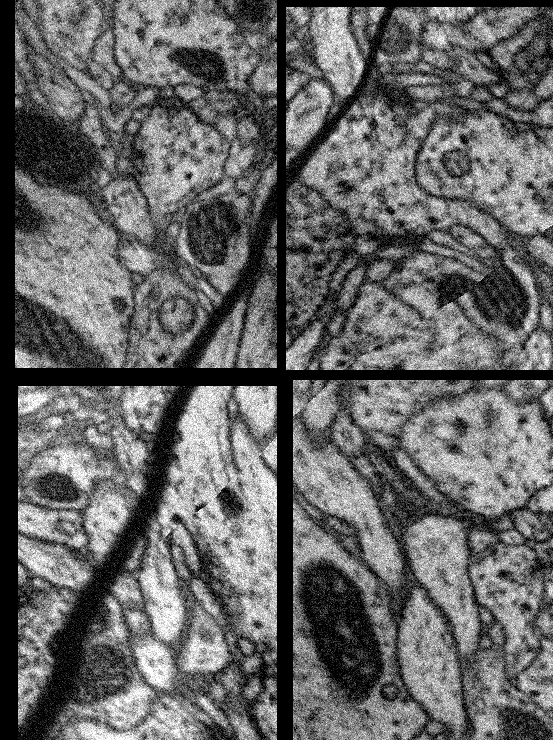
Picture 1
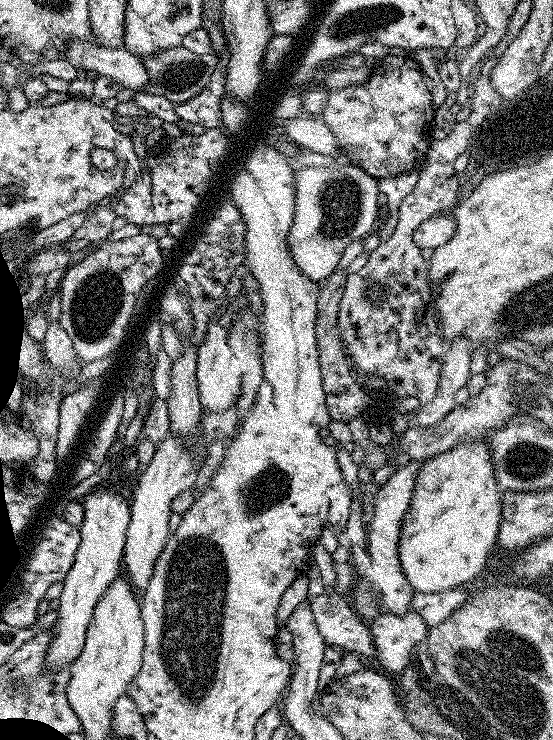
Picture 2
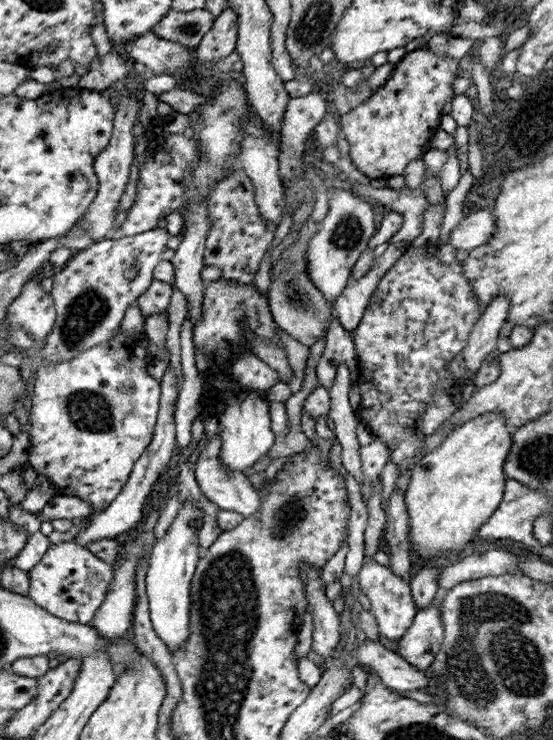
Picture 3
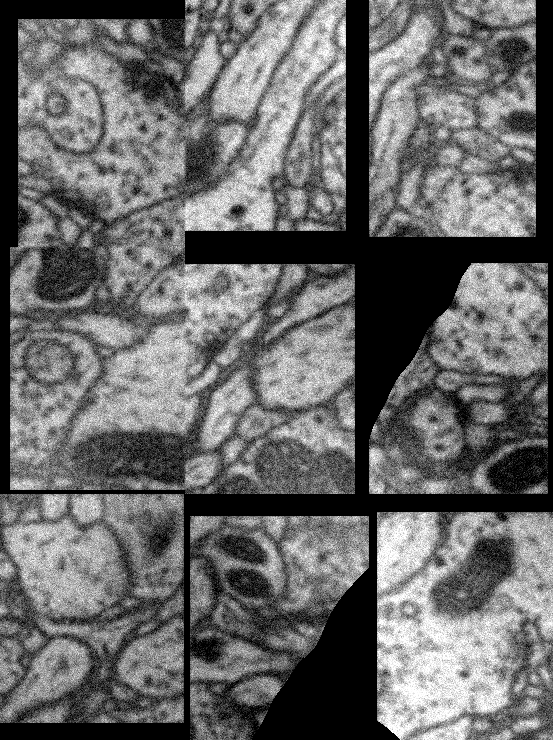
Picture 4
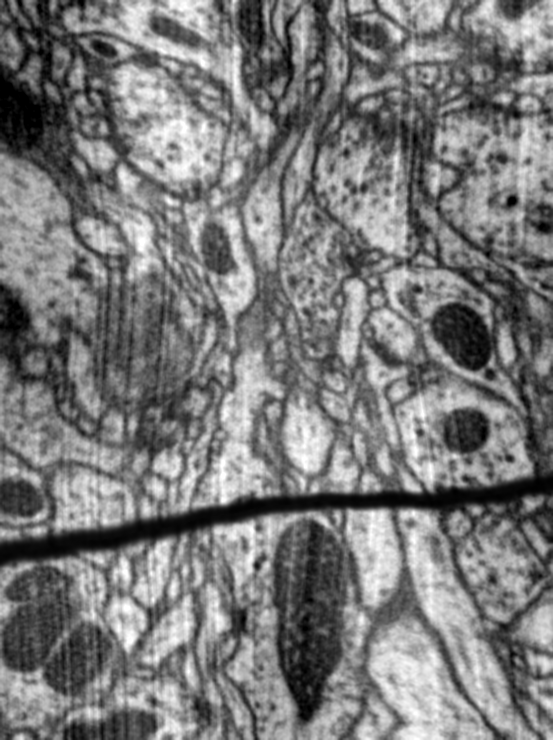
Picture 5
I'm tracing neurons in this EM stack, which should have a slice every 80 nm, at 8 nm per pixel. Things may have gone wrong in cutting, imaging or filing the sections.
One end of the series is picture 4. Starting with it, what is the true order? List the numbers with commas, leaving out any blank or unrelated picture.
4, 1, 2, 5, 3

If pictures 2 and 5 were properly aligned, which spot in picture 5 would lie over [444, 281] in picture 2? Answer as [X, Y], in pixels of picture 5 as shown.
[100, 290]

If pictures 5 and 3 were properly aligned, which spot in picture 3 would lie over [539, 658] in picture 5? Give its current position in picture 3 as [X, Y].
[39, 656]

